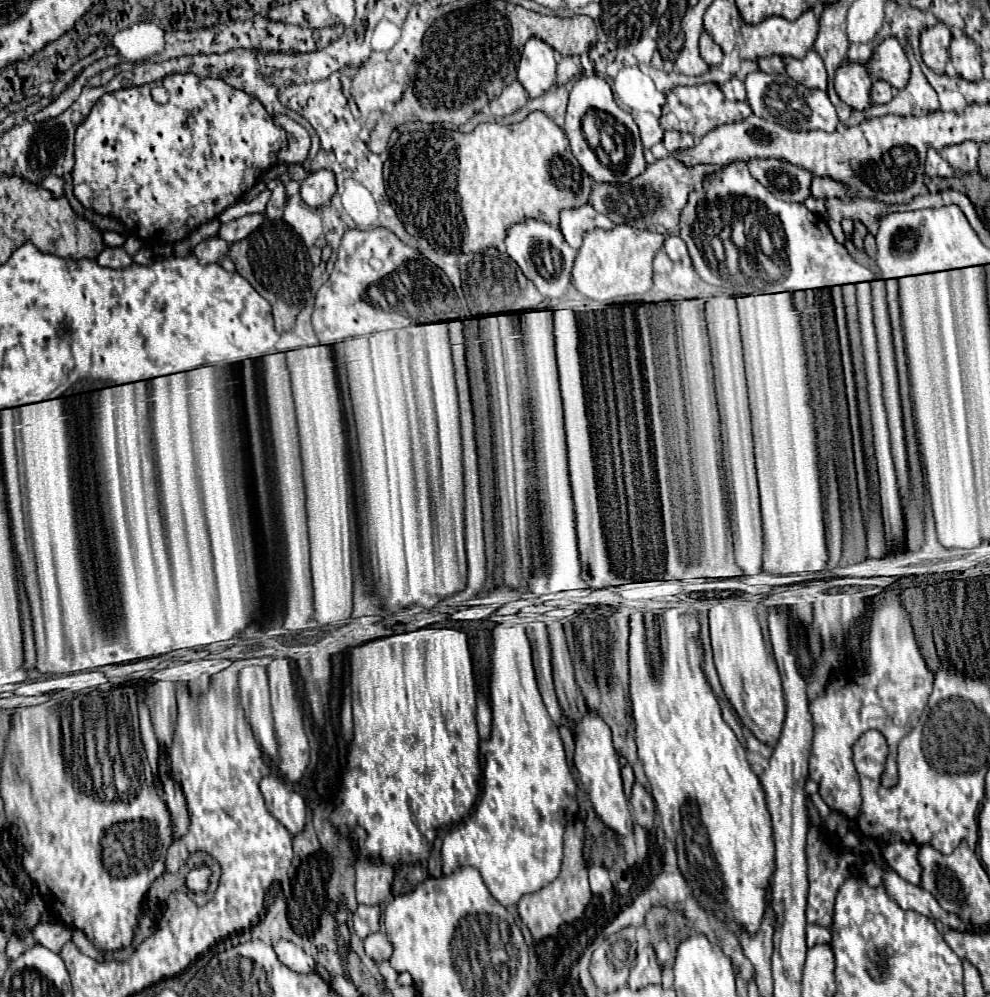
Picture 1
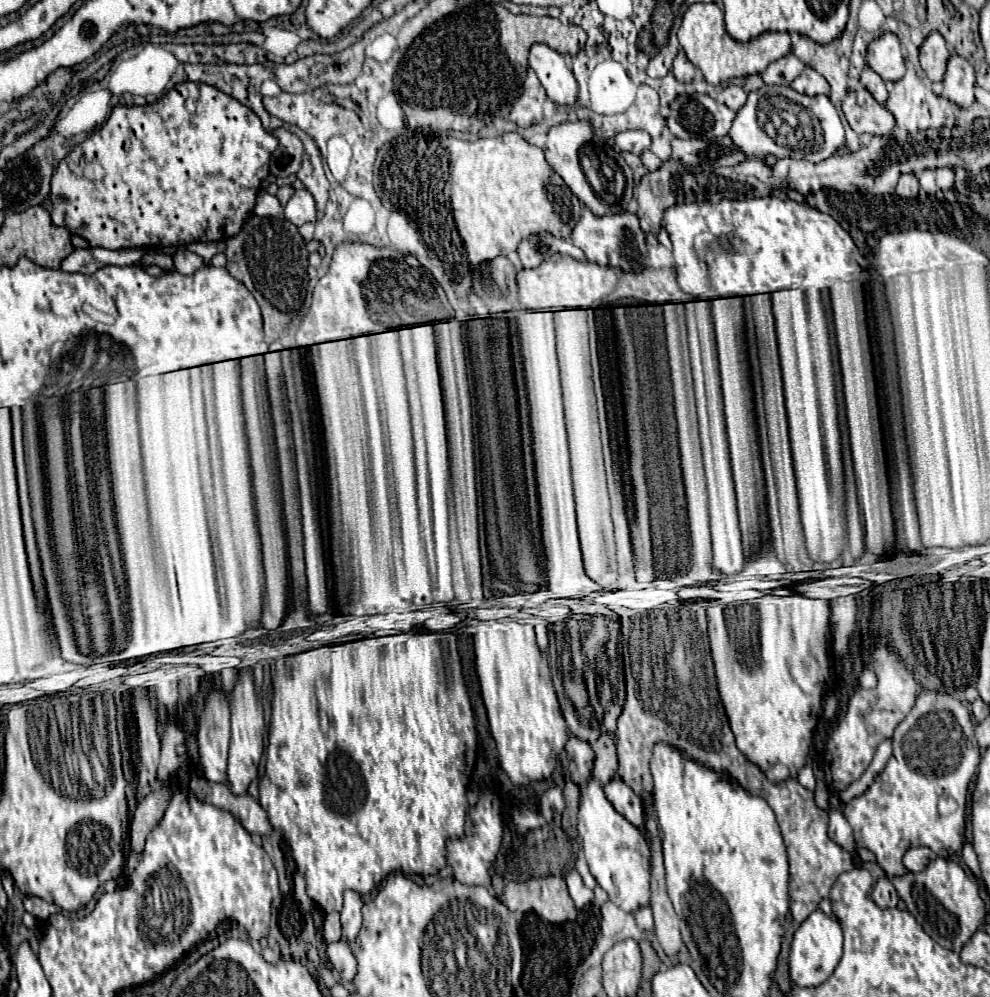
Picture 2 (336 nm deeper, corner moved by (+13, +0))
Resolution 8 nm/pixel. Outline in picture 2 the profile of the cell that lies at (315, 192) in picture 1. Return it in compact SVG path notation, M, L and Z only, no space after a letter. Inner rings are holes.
M298 189L292 199L288 201L288 205L284 207L284 215L290 223L294 223L296 227L304 225L304 223L314 223L316 221L316 207L314 207L314 199L310 195L308 189Z

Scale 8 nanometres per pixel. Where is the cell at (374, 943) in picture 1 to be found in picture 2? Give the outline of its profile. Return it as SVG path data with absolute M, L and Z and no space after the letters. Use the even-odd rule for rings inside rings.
M336 941L336 943L330 943L328 949L328 959L332 963L332 967L340 973L342 981L352 981L356 977L356 959L350 951L350 945L348 941Z

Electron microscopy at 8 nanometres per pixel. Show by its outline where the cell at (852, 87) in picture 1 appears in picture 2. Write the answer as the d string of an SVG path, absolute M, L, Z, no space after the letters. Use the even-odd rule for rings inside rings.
M862 87L848 91L842 101L842 111L856 133L870 133L870 135L884 135L888 137L896 125L894 115Z

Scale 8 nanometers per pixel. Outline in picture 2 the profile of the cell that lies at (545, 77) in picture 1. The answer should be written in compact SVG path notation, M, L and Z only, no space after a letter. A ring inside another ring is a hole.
M532 45L530 49L530 67L536 71L540 83L544 85L548 99L558 105L572 107L578 99L578 81L574 79L572 69L566 65L564 57L550 49L548 45Z

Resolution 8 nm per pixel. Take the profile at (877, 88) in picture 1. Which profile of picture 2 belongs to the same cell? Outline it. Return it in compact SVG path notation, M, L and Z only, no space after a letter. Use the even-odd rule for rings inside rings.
M864 67L862 75L860 75L860 81L864 83L864 87L872 93L872 97L878 101L878 103L886 103L888 99L888 91L886 91L886 85L882 81L882 77L878 73L874 73L870 67Z

